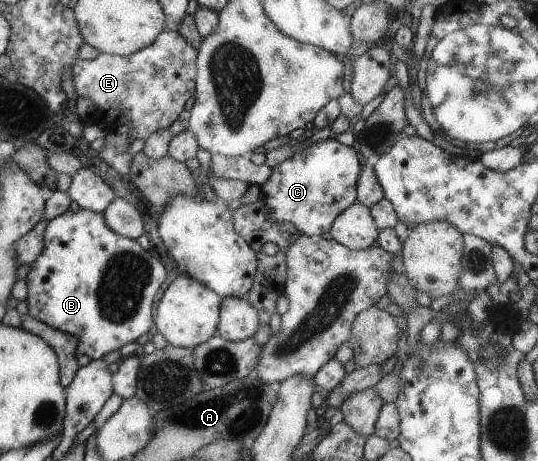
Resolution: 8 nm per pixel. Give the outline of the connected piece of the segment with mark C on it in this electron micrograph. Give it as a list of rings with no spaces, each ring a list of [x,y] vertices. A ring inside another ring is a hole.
[[[333,98],[317,112],[316,118],[312,121],[314,123],[313,128],[320,129],[320,132],[318,136],[315,129],[309,133],[312,137],[311,145],[275,166],[271,170],[270,176],[260,185],[261,197],[265,202],[265,209],[267,209],[267,215],[271,221],[289,222],[302,234],[321,236],[325,231],[331,229],[333,222],[340,213],[358,201],[356,185],[362,170],[361,163],[364,162],[362,156],[353,147],[346,146],[337,139],[321,134],[323,133],[321,128],[324,129],[327,125],[331,125],[339,115],[341,115],[339,101],[337,98]]]

